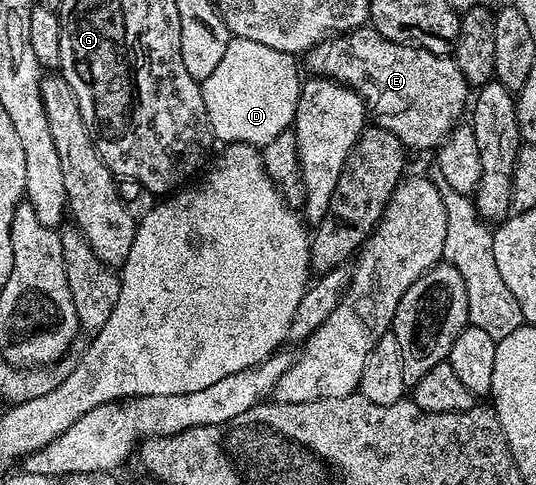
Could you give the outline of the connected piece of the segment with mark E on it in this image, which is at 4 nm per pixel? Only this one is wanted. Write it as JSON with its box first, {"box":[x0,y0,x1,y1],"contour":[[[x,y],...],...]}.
{"box":[307,26,471,151],"contour":[[[372,26],[358,27],[343,35],[330,37],[315,45],[307,52],[309,67],[314,76],[333,79],[361,95],[372,122],[387,129],[399,137],[407,149],[429,151],[441,147],[453,134],[453,130],[462,122],[461,114],[466,114],[467,104],[471,99],[469,82],[459,73],[459,65],[448,55],[432,55],[422,47],[412,47],[406,43],[396,43],[383,37]]]}

